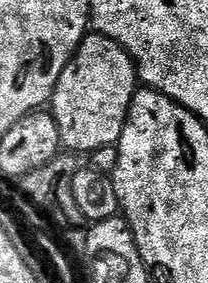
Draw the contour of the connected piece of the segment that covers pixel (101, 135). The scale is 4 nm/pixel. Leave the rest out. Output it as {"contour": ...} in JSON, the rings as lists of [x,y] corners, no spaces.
{"contour":[[[86,34],[85,40],[77,46],[73,59],[63,69],[53,90],[51,110],[59,125],[62,144],[73,153],[88,153],[95,149],[103,149],[103,145],[116,147],[119,137],[123,133],[123,125],[129,121],[129,106],[133,95],[138,90],[139,68],[132,57],[106,35]]]}

